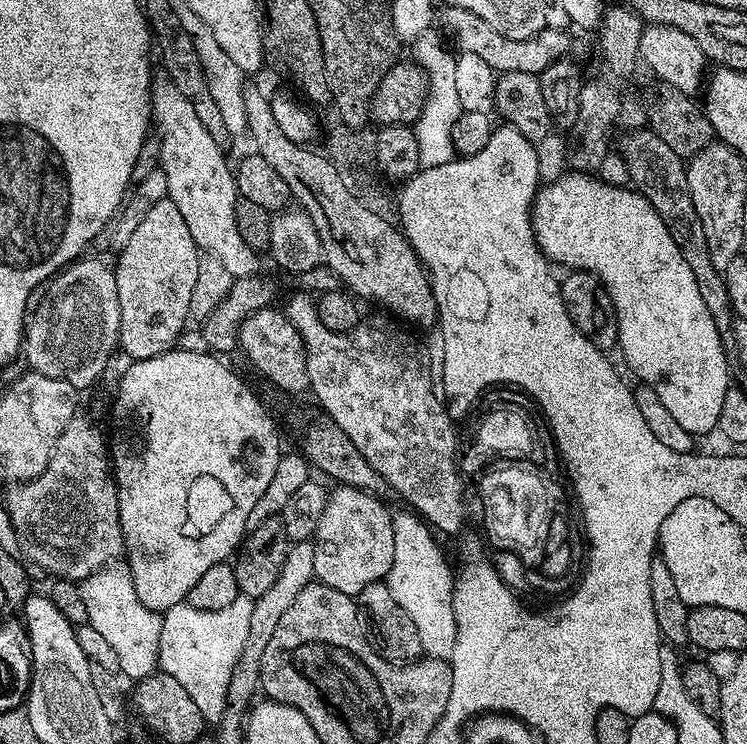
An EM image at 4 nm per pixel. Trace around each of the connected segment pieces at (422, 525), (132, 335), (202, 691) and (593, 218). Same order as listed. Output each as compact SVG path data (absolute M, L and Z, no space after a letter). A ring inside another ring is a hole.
M415 511L396 512L392 517L394 526L394 562L390 566L386 583L398 606L418 629L422 638L422 653L434 660L451 661L456 641L454 622L453 569L448 569L448 560L436 542L433 529ZM433 536L433 537L432 537Z
M167 198L146 210L146 218L138 222L126 246L119 249L120 257L114 263L120 307L118 348L129 361L154 358L179 345L176 343L184 327L190 324L190 294L194 294L201 255L178 206Z
M239 596L223 610L198 610L185 602L163 613L159 671L170 674L170 678L175 678L182 690L194 698L205 721L219 722L224 717L230 678L250 634L250 614L254 614L252 601L253 597Z
M568 170L537 188L532 203L532 229L540 252L553 265L561 264L564 270L589 272L600 279L616 311L618 352L624 355L629 370L640 379L639 383L658 394L662 406L670 410L670 418L693 438L715 433L722 402L730 387L730 356L710 318L710 310L706 310L706 302L702 302L702 293L694 283L690 265L682 258L674 238L670 238L666 222L658 218L658 210L631 187L619 188L607 184L599 175Z

